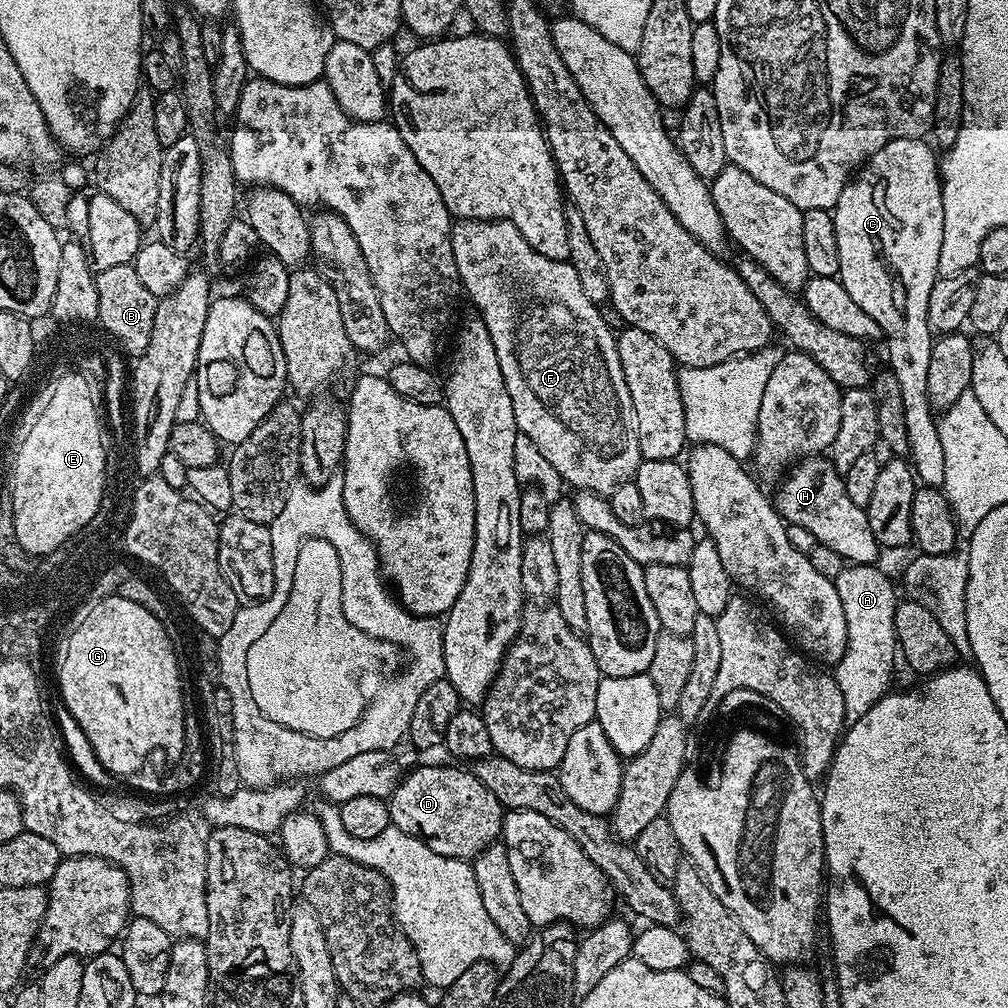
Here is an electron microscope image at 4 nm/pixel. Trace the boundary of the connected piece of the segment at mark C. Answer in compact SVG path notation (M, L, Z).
M911 136L886 142L849 180L838 194L838 202L832 212L834 230L838 234L839 282L878 322L883 343L888 343L887 367L898 378L902 390L902 407L906 414L907 459L919 483L926 488L940 488L946 478L946 454L942 450L942 438L934 409L926 394L926 377L930 374L930 350L934 333L928 325L930 290L934 290L938 270L938 254L942 251L942 190L940 166L933 145L927 139Z

